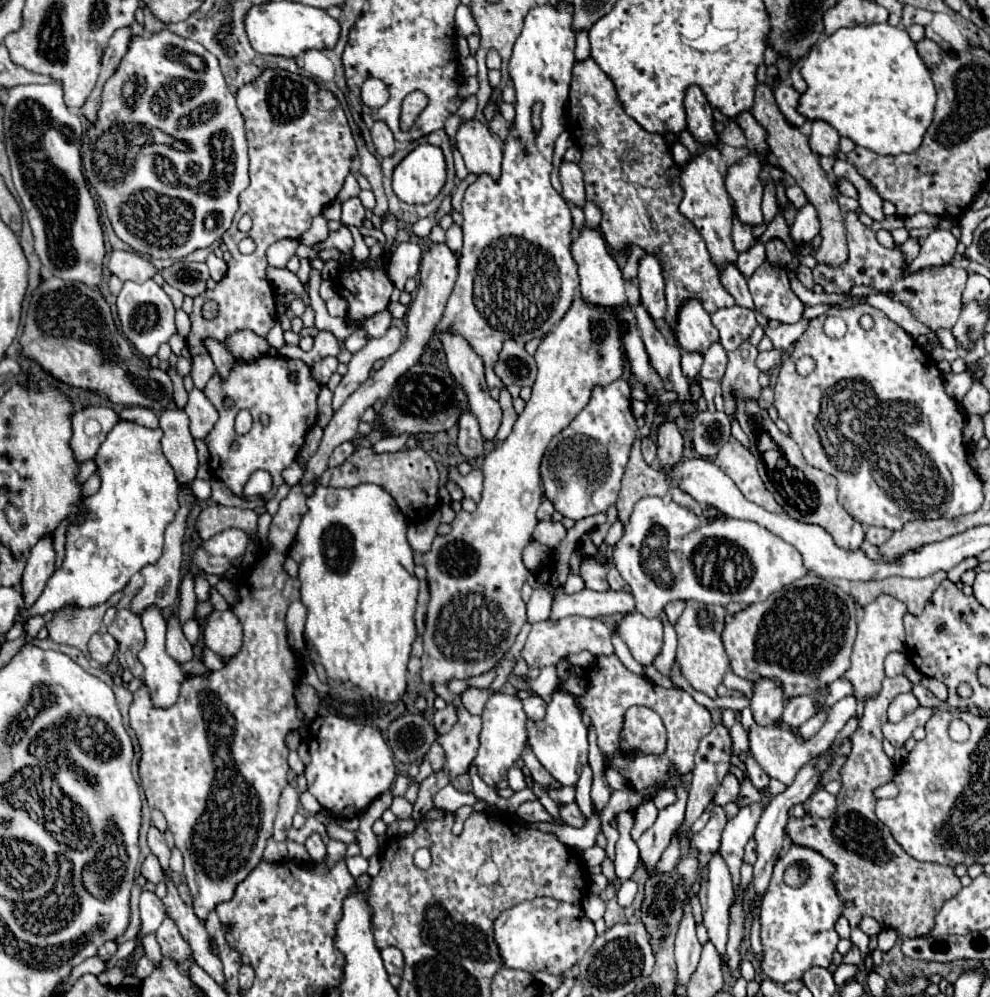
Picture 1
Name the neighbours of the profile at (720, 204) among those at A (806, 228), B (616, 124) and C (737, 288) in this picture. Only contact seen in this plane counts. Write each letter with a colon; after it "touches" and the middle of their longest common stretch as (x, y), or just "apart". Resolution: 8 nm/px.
A: apart
B: touches (694, 224)
C: touches (726, 266)

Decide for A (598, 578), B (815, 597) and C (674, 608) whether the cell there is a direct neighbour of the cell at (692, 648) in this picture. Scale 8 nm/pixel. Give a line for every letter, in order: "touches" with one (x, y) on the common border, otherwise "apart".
A: apart
B: touches (724, 646)
C: touches (681, 613)

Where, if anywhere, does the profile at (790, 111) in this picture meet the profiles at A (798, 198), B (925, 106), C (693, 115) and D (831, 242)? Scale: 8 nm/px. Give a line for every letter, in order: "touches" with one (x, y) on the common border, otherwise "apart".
A: apart
B: touches (799, 111)
C: apart
D: touches (782, 112)

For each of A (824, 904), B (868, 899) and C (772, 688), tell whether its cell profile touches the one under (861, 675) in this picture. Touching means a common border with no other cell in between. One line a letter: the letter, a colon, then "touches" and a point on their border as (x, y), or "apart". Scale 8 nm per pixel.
A: apart
B: touches (878, 692)
C: apart

